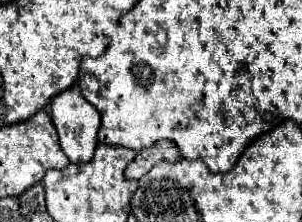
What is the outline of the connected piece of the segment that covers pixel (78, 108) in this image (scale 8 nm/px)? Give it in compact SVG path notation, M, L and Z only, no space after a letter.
M74 85L70 87L70 91L66 89L66 93L60 93L54 97L54 101L50 101L50 117L58 131L60 147L68 155L70 163L88 163L94 157L94 149L98 145L96 133L100 127L100 115L94 109L94 105L86 103L80 89Z

